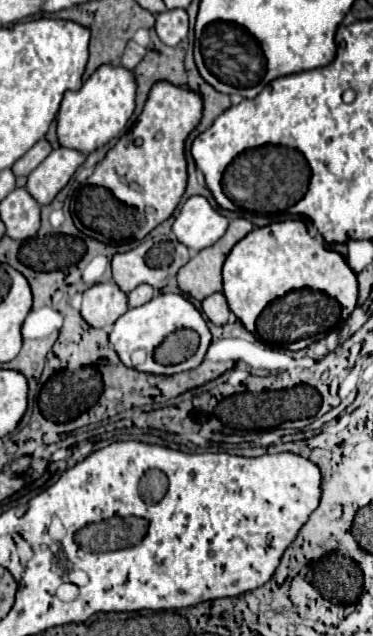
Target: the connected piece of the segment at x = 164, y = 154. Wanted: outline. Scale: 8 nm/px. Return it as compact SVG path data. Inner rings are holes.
M167 81L155 83L133 129L107 151L87 181L91 181L91 185L107 185L107 189L111 189L119 201L143 211L151 229L157 227L173 215L185 191L185 139L199 123L201 113L203 101L199 93L175 87ZM137 139L141 139L139 145Z

